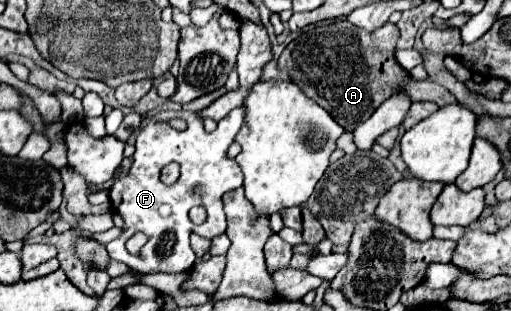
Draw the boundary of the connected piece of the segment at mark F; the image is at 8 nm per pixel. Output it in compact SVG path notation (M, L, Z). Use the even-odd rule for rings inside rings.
M242 106L232 110L224 120L218 122L214 132L206 132L202 120L196 112L158 112L152 116L136 136L136 152L134 162L126 176L116 180L110 188L110 202L112 210L122 216L122 234L106 244L110 258L124 262L128 268L136 272L184 272L190 270L196 258L188 258L188 240L190 234L200 234L206 238L216 238L226 230L226 216L222 212L222 196L228 190L240 188L244 182L240 166L226 156L228 146L234 142L238 128L242 126L244 110ZM172 118L182 118L188 122L184 132L174 130L168 122ZM170 164L180 164L180 178L176 184L166 186L160 180L160 170ZM192 206L204 206L208 218L204 224L196 226L188 218ZM144 232L148 242L142 246L140 256L126 252L126 240L136 234Z

